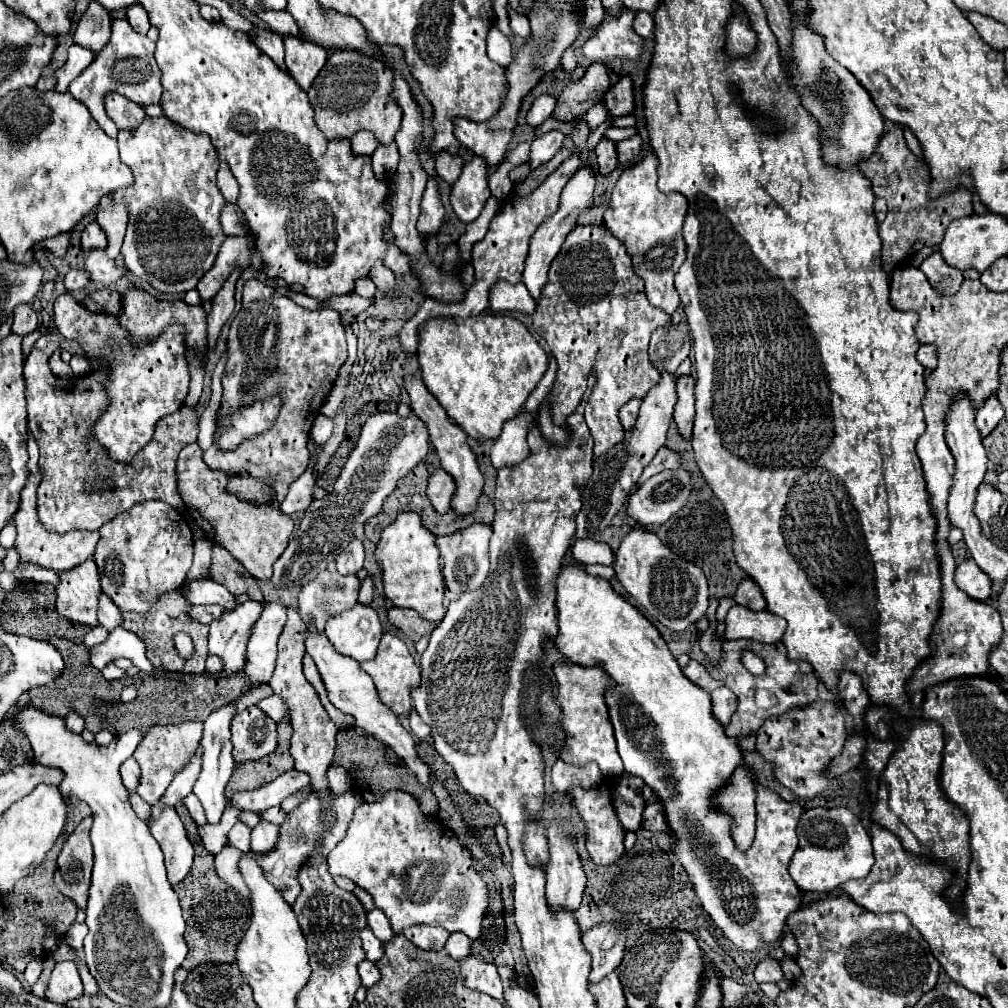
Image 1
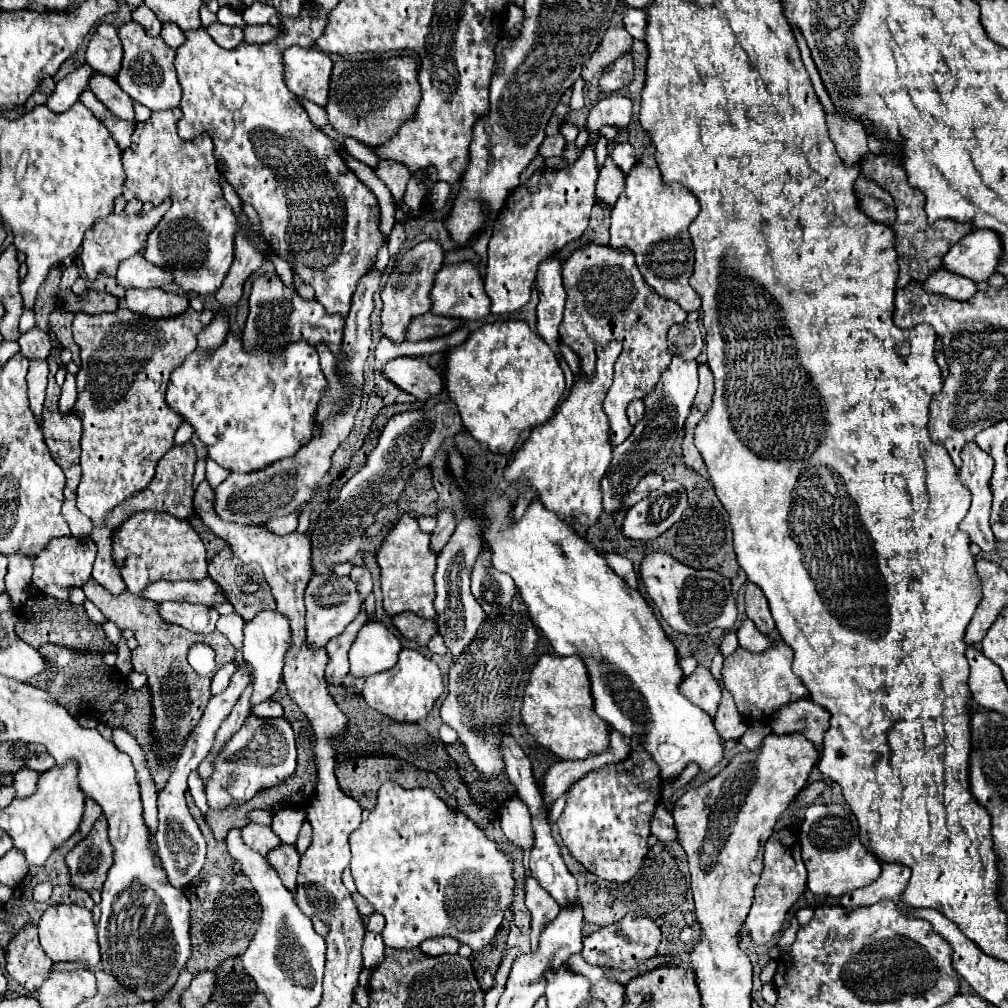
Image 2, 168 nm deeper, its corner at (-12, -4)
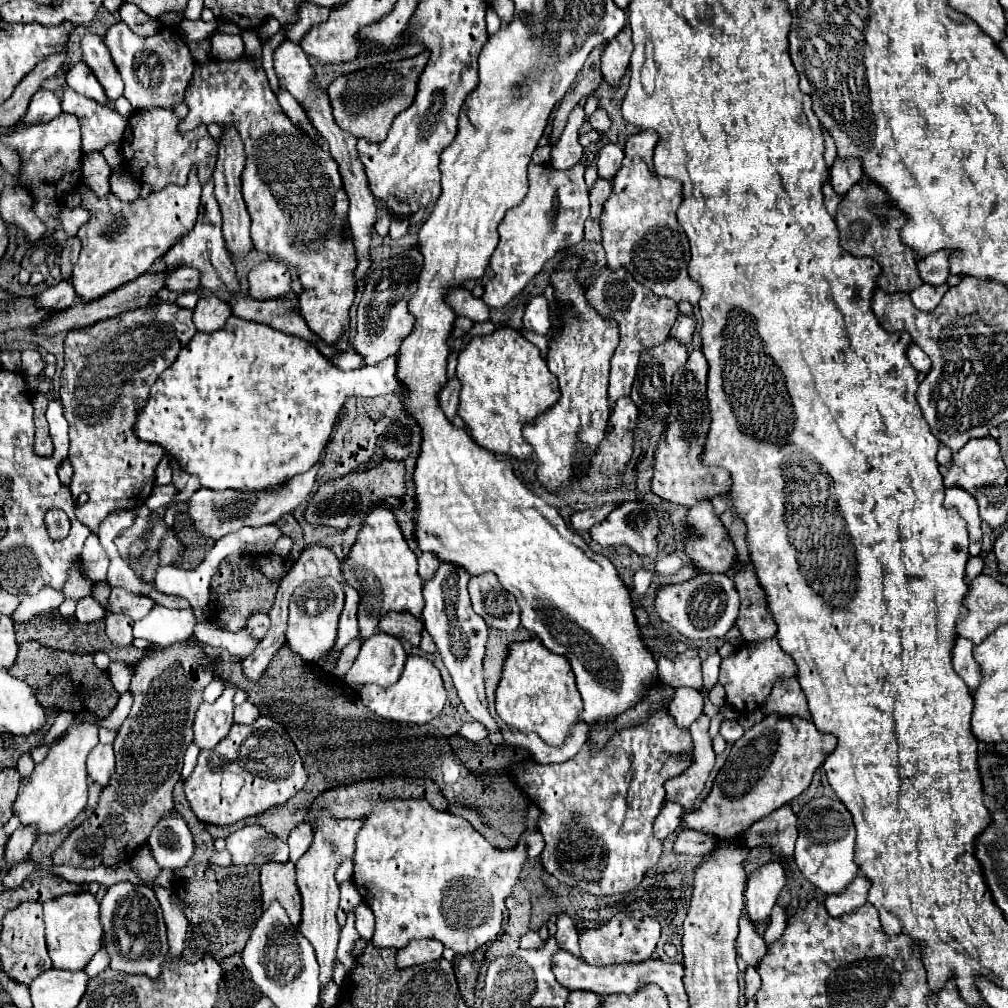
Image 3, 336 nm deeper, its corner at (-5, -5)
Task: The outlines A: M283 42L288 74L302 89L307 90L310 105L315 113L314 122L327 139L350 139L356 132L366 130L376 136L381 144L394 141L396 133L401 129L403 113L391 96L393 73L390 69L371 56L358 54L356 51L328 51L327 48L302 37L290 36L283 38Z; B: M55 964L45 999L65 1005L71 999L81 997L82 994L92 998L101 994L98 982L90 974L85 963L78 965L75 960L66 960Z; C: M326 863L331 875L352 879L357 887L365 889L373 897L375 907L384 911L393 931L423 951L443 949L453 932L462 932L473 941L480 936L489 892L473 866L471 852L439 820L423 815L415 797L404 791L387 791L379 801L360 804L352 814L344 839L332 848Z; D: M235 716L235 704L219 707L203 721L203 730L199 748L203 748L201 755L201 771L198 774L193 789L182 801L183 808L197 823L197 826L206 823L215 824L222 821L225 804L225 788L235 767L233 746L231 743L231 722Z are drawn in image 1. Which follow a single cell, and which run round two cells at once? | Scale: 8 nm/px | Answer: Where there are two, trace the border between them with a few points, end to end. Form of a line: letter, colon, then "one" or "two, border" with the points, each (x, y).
A: two, border (330, 51), (323, 66), (307, 89)
B: two, border (78, 965), (77, 970), (82, 981), (83, 993)
C: two, border (450, 932), (438, 925), (417, 923), (405, 927), (401, 933)
D: two, border (191, 793), (201, 804), (204, 816), (208, 822)

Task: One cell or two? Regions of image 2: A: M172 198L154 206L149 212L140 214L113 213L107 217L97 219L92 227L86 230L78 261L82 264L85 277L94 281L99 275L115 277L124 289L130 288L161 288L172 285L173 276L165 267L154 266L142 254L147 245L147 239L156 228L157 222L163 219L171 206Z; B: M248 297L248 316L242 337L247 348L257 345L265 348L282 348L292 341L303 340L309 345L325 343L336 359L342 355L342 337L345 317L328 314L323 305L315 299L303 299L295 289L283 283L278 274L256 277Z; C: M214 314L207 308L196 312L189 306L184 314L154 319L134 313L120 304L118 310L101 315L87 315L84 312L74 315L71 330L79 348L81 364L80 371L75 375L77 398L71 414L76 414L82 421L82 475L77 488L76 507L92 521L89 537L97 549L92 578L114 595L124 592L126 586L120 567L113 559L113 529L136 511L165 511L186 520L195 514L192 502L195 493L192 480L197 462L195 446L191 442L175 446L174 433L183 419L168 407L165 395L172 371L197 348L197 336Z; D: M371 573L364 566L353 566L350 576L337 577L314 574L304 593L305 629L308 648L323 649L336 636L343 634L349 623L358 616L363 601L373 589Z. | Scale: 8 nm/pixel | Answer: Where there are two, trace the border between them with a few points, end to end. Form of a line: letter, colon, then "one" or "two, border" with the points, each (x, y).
A: two, border (141, 253), (134, 254), (123, 260), (116, 267), (115, 276)
B: one
C: two, border (175, 446), (159, 460), (147, 486), (128, 497), (109, 514), (106, 524), (112, 530)
D: two, border (350, 576), (349, 578), (356, 585), (356, 591), (362, 602)

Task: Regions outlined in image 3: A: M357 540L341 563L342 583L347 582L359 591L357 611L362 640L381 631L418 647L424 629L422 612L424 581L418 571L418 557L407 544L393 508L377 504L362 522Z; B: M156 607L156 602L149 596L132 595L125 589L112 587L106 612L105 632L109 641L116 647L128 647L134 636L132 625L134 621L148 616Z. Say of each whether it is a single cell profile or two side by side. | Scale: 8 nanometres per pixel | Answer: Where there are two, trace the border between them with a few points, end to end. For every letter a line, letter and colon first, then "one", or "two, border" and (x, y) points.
A: two, border (420, 618), (408, 611), (388, 611), (378, 621), (378, 630)
B: two, border (108, 613), (124, 613), (134, 620)

